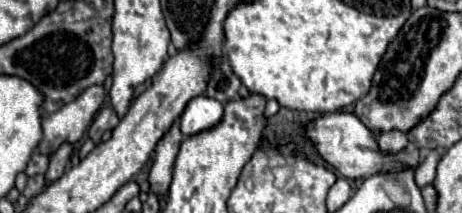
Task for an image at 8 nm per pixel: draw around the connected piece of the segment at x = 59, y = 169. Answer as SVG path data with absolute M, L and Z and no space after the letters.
M64 143L64 145L60 145L60 149L50 157L50 167L48 167L48 171L46 171L46 183L56 181L56 179L64 173L64 169L66 169L66 165L68 165L68 161L70 161L72 149L74 149L72 143Z

